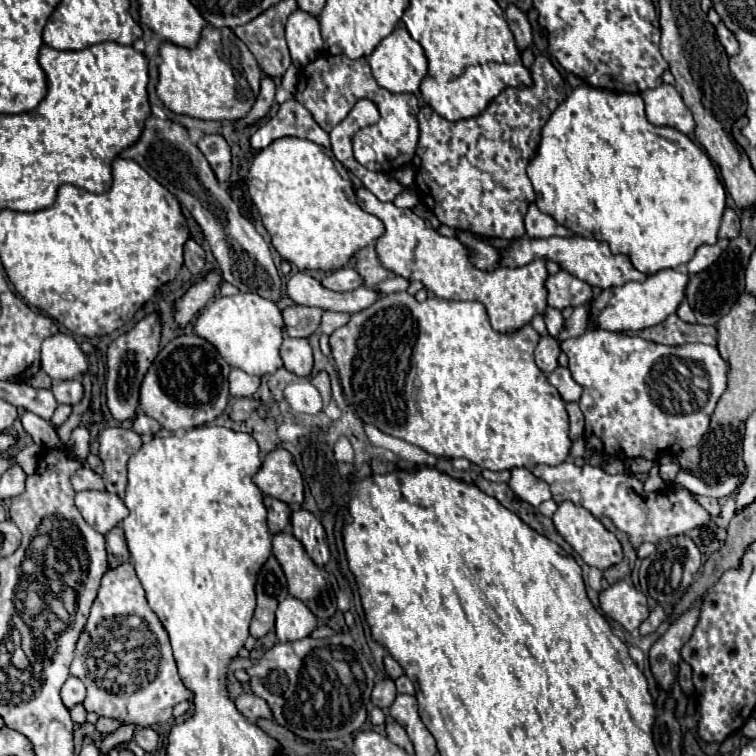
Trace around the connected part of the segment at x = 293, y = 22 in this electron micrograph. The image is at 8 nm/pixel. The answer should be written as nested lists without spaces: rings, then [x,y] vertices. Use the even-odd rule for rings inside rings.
[[[296,9],[286,21],[286,41],[296,69],[306,67],[322,51],[322,37],[318,19],[306,11]]]

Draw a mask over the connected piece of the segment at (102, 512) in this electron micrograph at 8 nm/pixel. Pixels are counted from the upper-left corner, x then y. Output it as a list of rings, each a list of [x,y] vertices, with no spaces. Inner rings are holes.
[[[80,491],[76,493],[76,507],[84,521],[102,535],[128,515],[122,499],[118,495],[110,495],[108,491]]]

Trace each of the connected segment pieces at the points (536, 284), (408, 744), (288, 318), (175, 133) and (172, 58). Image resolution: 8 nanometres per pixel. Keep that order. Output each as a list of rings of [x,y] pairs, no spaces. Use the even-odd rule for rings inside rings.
[[[358,187],[354,191],[356,203],[360,203],[364,211],[380,217],[386,227],[384,235],[376,239],[376,253],[380,263],[392,273],[412,281],[422,281],[426,289],[432,289],[442,299],[482,303],[494,331],[500,333],[520,329],[522,325],[530,323],[536,313],[542,313],[546,309],[546,259],[534,259],[528,265],[514,269],[496,267],[494,271],[482,271],[470,261],[470,251],[464,243],[460,243],[456,237],[440,235],[436,229],[428,227],[424,219],[412,209],[398,209],[392,203],[382,203],[364,187]]]
[[[390,721],[390,723],[386,723],[386,737],[388,737],[392,743],[400,745],[402,749],[406,749],[406,751],[408,751],[408,755],[414,755],[412,741],[406,737],[406,731],[404,731],[404,727],[402,727],[402,725],[398,725],[396,721]]]
[[[290,305],[282,309],[284,329],[290,337],[310,337],[320,327],[320,317],[324,311],[320,307],[306,305]]]
[[[150,115],[144,123],[140,139],[124,149],[120,157],[140,163],[140,167],[144,167],[148,175],[152,175],[160,185],[176,195],[176,199],[192,213],[222,269],[224,281],[236,285],[244,293],[258,293],[260,297],[270,301],[280,299],[282,283],[278,269],[272,261],[268,243],[256,231],[254,223],[242,215],[238,203],[230,197],[228,189],[218,183],[206,157],[188,139],[188,133],[182,125],[170,119],[158,119]]]
[[[206,25],[200,41],[192,49],[164,41],[160,45],[160,57],[160,81],[156,85],[156,93],[174,113],[210,121],[238,121],[252,109],[258,97],[262,73],[260,65],[248,47],[228,27],[216,29]]]

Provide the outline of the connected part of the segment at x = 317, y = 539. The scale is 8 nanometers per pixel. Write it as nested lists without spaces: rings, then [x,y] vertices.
[[[300,509],[300,511],[292,513],[292,535],[296,539],[300,539],[300,543],[308,551],[310,559],[318,567],[324,567],[328,563],[330,549],[328,549],[324,527],[310,511]]]

